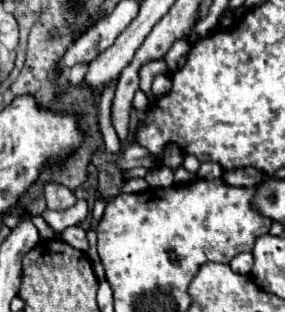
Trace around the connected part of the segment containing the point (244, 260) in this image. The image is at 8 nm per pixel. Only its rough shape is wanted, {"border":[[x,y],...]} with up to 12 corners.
{"border":[[251,252],[237,254],[231,268],[239,274],[249,274],[253,268]]}

